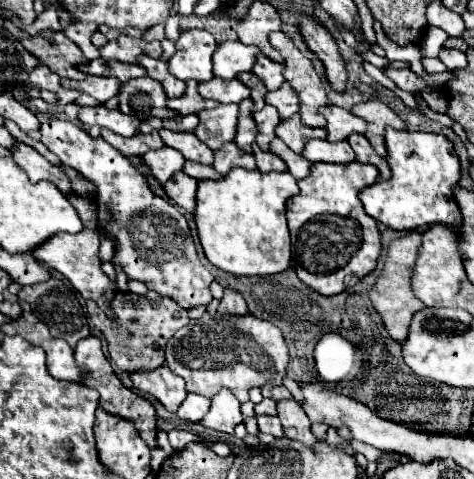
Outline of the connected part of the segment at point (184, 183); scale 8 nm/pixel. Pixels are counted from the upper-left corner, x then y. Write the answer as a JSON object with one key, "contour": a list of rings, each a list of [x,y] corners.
{"contour":[[[183,171],[175,173],[165,185],[165,195],[179,207],[187,209],[189,213],[195,211],[195,193],[197,193],[197,181],[185,175]]]}

